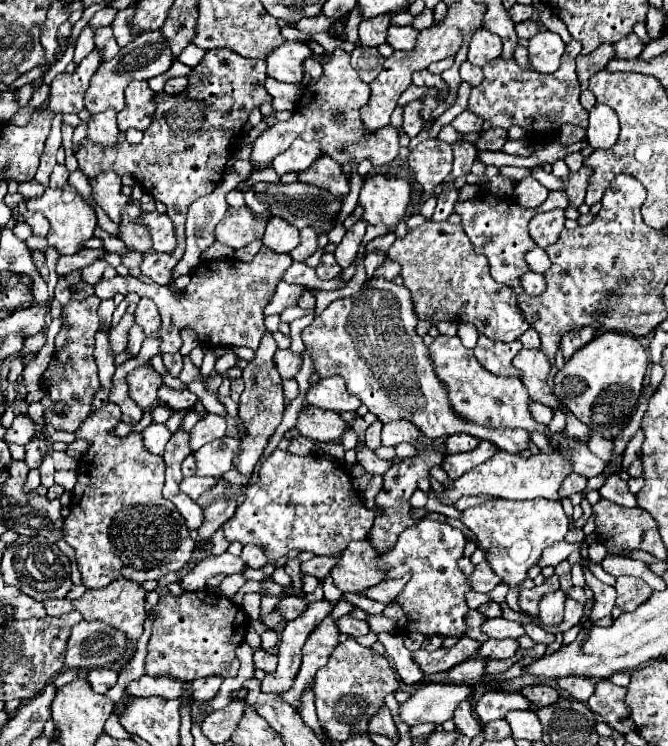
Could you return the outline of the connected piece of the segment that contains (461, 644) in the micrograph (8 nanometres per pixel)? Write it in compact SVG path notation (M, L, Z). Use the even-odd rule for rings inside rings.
M462 635L460 641L458 641L454 647L450 647L450 649L440 647L440 649L436 649L436 651L432 651L432 653L426 651L426 649L414 651L414 653L412 653L412 661L416 661L416 663L420 665L422 673L432 675L432 673L448 671L448 669L452 669L454 665L466 661L468 655L472 655L478 647L480 647L480 643L476 643L476 641L472 641L470 637Z

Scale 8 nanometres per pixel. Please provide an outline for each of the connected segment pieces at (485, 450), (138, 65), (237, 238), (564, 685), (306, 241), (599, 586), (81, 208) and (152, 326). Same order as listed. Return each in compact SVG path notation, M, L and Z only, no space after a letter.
M480 441L480 445L474 451L468 453L456 453L456 455L446 455L442 461L442 469L446 471L446 475L450 479L458 479L462 477L468 469L482 465L484 461L488 461L488 457L492 457L494 453L498 453L496 445L492 445L490 441Z
M148 31L138 35L132 43L128 43L126 47L120 49L120 53L110 59L104 61L98 71L92 75L90 79L90 87L86 91L86 107L90 113L100 113L104 109L114 107L116 111L124 109L124 89L128 87L128 83L132 79L138 81L148 81L150 77L162 75L166 73L174 63L174 55L170 51L170 43L166 37L162 37L158 31Z
M230 207L224 219L216 225L214 235L216 235L216 241L228 247L240 249L254 239L262 239L264 227L266 227L266 221L256 219L248 207L240 207L240 209Z
M566 677L566 679L560 679L558 681L558 687L560 689L566 689L574 699L586 703L588 697L594 693L594 683L592 681L586 681L586 679L580 679L580 677Z
M312 227L300 229L300 245L290 253L294 261L306 261L316 251L316 231Z
M585 565L582 566L582 569L586 585L594 591L594 609L592 609L590 621L596 621L596 619L600 619L604 615L610 615L610 611L614 607L616 591L614 591L614 587L608 587L602 581L598 581Z
M66 183L64 187L58 189L46 189L42 197L28 199L28 209L30 211L40 211L44 217L50 221L50 231L46 235L48 243L54 245L62 255L72 255L82 249L82 243L90 237L94 237L94 227L96 227L96 213L94 209L82 199L82 195Z
M142 297L136 307L136 323L144 327L144 333L148 337L156 337L156 329L160 329L160 315L152 299Z

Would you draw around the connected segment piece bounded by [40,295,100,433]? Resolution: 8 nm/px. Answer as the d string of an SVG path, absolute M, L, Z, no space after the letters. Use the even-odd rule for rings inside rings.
M90 295L84 301L70 299L68 305L62 307L62 317L68 323L68 339L66 345L56 351L48 369L42 373L40 381L44 391L50 395L52 401L66 401L68 409L64 415L56 415L54 411L46 411L46 423L54 425L58 431L70 431L76 433L76 429L82 425L82 421L90 415L90 403L94 393L100 389L98 377L96 377L96 363L94 363L94 335L98 331L98 315L96 309L100 305L100 299L96 295ZM78 397L78 401L74 401Z

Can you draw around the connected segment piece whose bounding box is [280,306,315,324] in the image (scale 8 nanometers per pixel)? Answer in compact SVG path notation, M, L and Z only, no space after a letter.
M299 306L288 307L280 314L280 320L290 324L292 321L314 312L314 309L302 309Z

